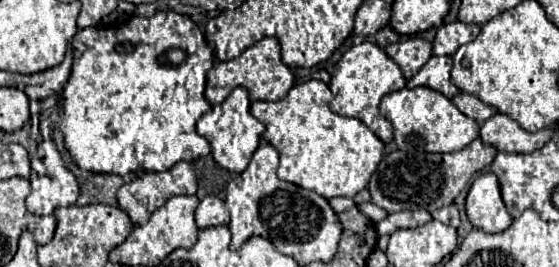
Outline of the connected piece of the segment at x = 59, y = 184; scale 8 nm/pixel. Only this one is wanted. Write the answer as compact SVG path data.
M52 139L40 141L36 147L36 153L30 155L30 184L31 193L26 199L26 205L28 205L28 211L34 215L50 215L54 213L56 207L74 205L80 195L78 179L70 169L66 169L62 155Z

